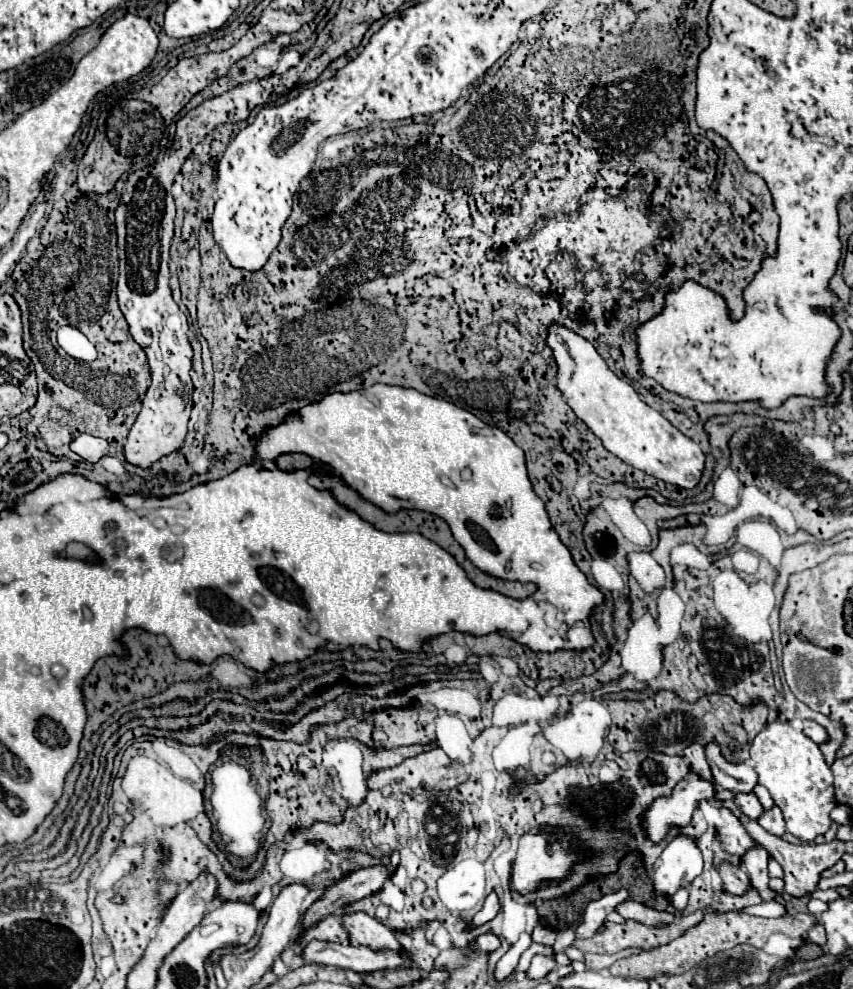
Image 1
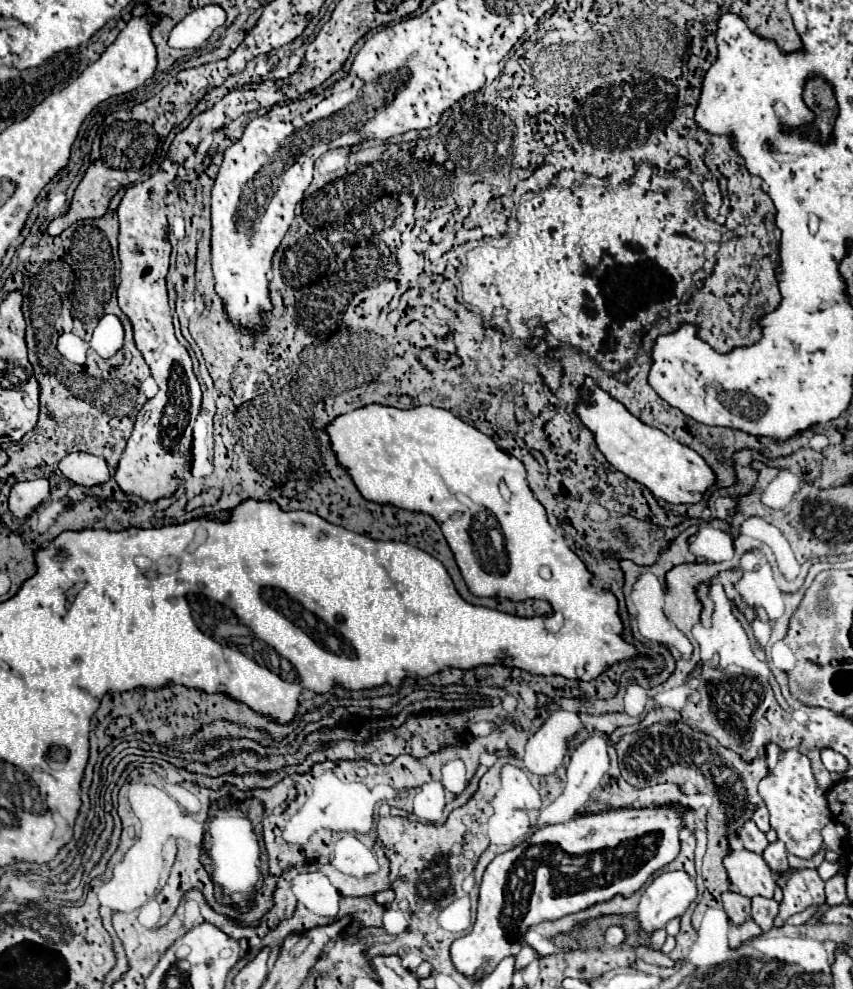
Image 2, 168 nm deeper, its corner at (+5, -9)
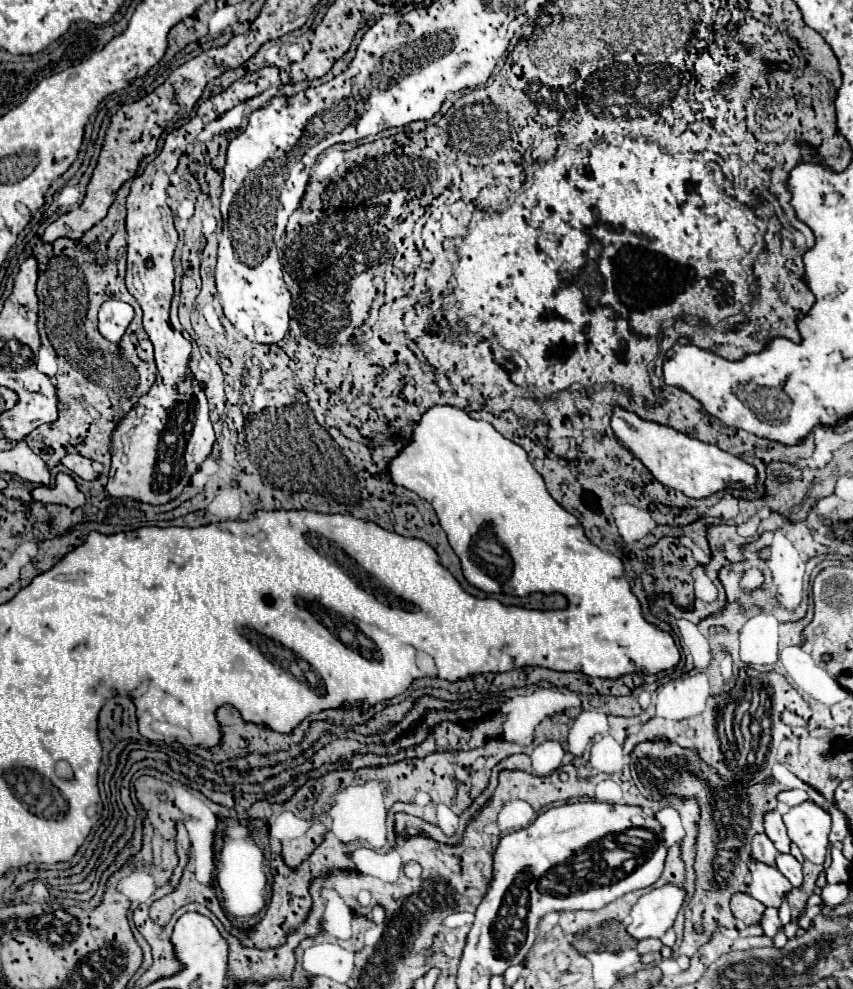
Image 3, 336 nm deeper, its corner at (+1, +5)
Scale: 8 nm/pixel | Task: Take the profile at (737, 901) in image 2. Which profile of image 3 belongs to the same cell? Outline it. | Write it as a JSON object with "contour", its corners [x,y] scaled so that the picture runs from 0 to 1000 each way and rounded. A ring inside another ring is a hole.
{"contour":[[[863,903],[858,905],[858,923],[865,931],[870,931],[872,935],[884,935],[891,933],[891,927],[896,925],[896,915],[891,911],[886,911],[884,907],[875,905],[875,903]]]}

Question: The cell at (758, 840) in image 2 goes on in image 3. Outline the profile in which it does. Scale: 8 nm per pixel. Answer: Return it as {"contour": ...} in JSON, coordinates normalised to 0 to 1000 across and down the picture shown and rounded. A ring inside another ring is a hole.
{"contour":[[[896,842],[884,844],[884,848],[882,848],[882,869],[884,871],[910,877],[910,865],[912,865],[912,860],[910,860],[907,852]]]}

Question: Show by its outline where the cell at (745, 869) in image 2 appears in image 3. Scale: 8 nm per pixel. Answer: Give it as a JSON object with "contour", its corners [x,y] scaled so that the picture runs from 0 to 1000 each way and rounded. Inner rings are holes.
{"contour":[[[884,869],[879,871],[879,883],[882,883],[882,893],[877,895],[877,903],[898,917],[914,919],[917,909],[924,907],[928,901],[926,891],[912,879],[889,873]]]}

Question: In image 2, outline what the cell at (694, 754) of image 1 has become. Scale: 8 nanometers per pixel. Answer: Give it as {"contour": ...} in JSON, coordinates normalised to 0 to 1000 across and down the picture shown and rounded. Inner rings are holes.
{"contour":[[[924,879],[919,885],[910,885],[910,887],[921,889],[921,893],[917,897],[919,909],[914,913],[914,923],[907,929],[910,937],[919,935],[919,931],[926,925],[943,921],[950,915],[961,917],[968,913],[966,891],[961,889],[957,879]]]}

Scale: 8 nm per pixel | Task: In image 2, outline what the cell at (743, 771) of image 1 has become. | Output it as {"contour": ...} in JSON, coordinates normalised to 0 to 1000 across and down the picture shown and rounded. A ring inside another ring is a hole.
{"contour":[[[891,810],[886,812],[886,818],[884,818],[884,832],[891,836],[891,840],[900,840],[903,838],[903,832],[900,832],[900,818],[898,814]]]}

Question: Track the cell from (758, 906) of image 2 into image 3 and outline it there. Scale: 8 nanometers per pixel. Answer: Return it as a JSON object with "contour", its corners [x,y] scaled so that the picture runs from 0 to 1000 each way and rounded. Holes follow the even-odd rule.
{"contour":[[[905,917],[898,919],[891,935],[893,935],[893,939],[896,939],[896,945],[903,947],[903,949],[907,949],[910,943],[914,941],[914,937],[917,937],[917,933],[914,933],[914,929],[912,929],[912,921],[905,919]]]}

